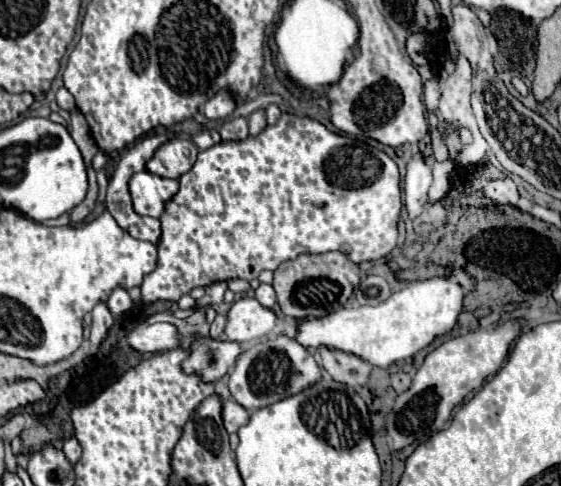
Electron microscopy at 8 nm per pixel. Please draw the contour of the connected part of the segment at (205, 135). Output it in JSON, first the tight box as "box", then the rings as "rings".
{"box":[189,128,221,150],"rings":[[[213,128],[213,130],[203,130],[203,132],[199,132],[199,134],[193,134],[193,136],[189,136],[191,138],[191,142],[199,148],[199,150],[207,150],[207,148],[211,148],[213,144],[217,144],[219,140],[221,140],[221,136],[219,136],[219,132]]]}

